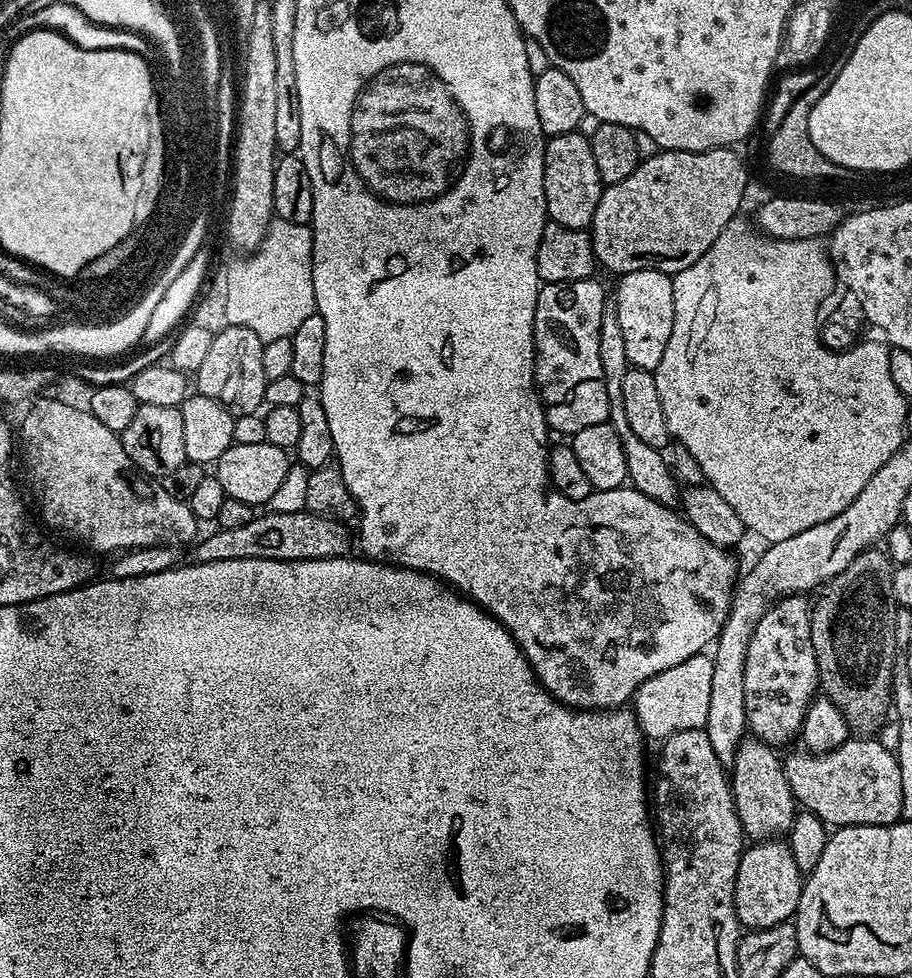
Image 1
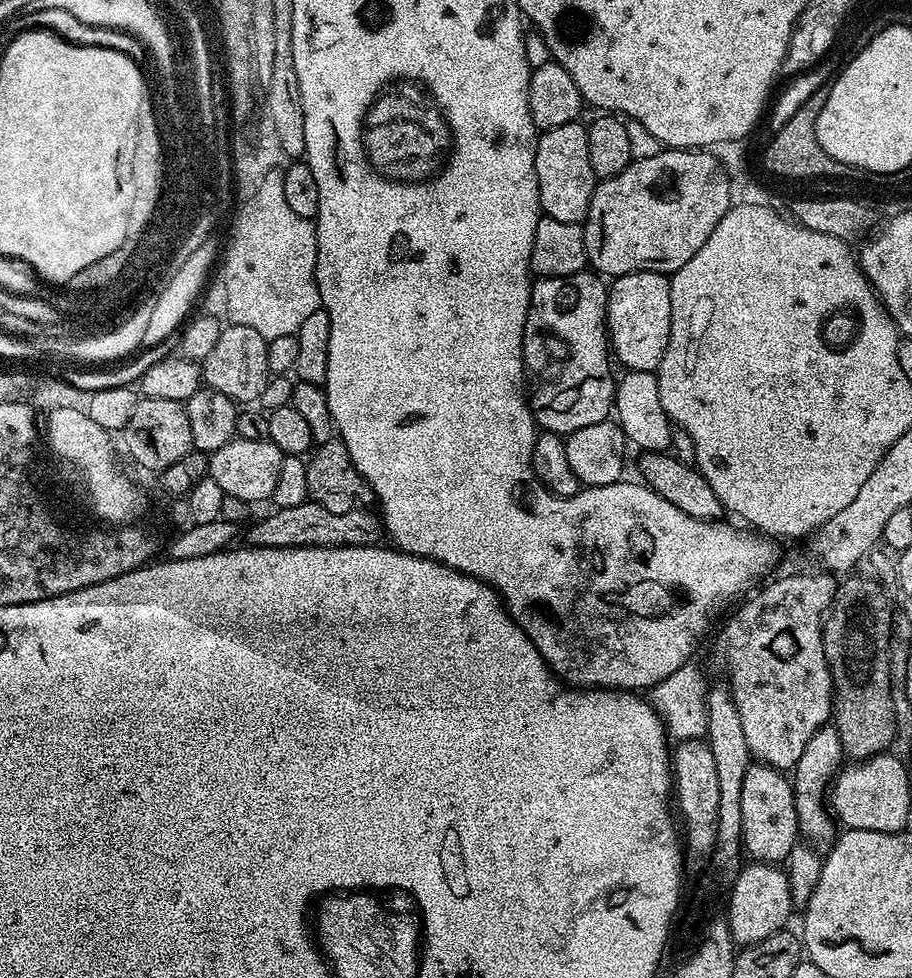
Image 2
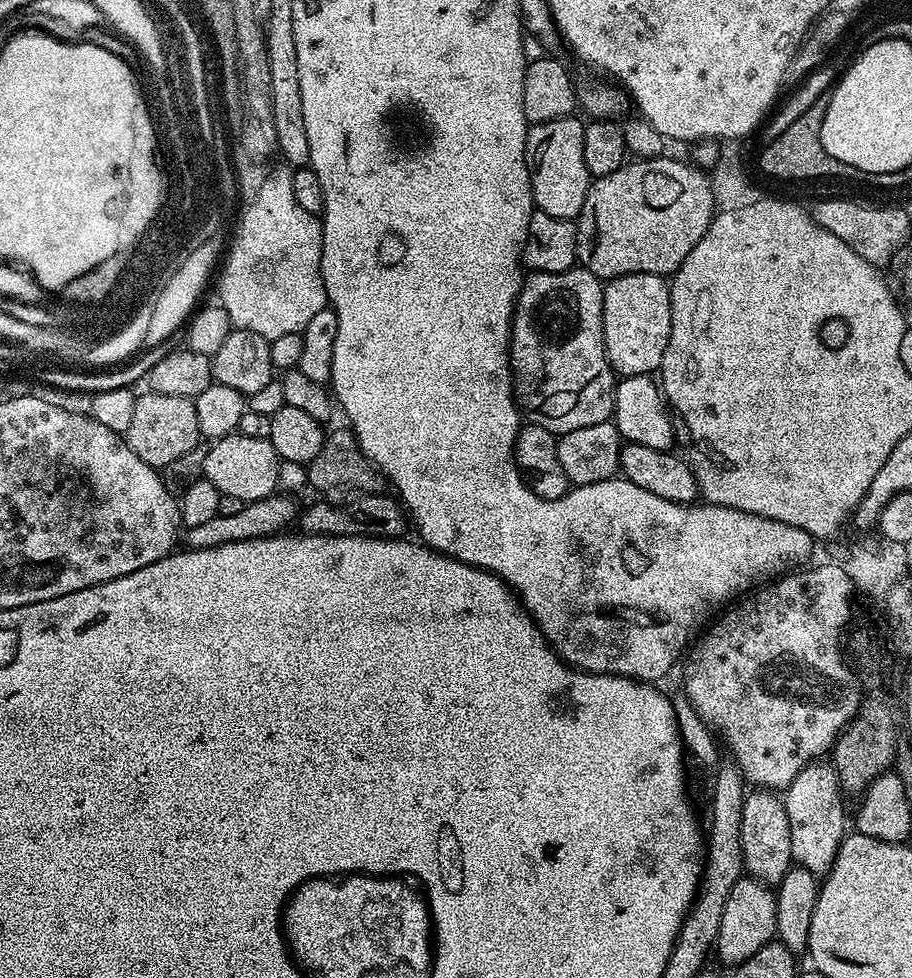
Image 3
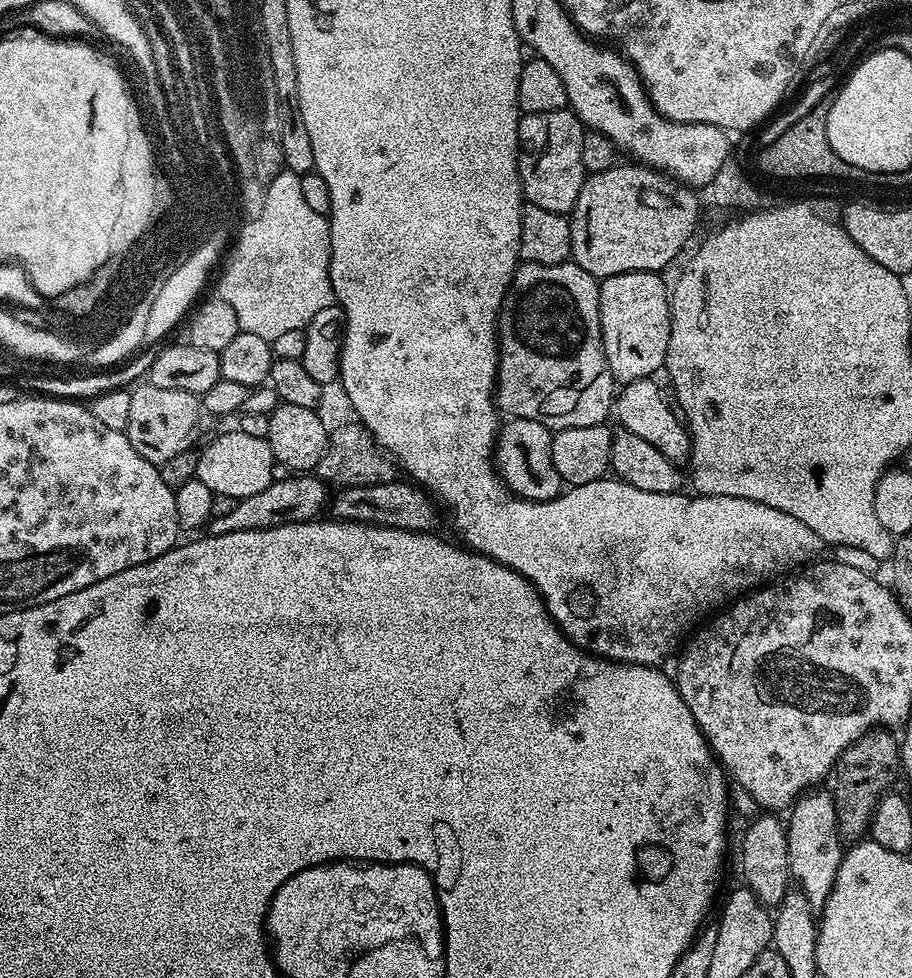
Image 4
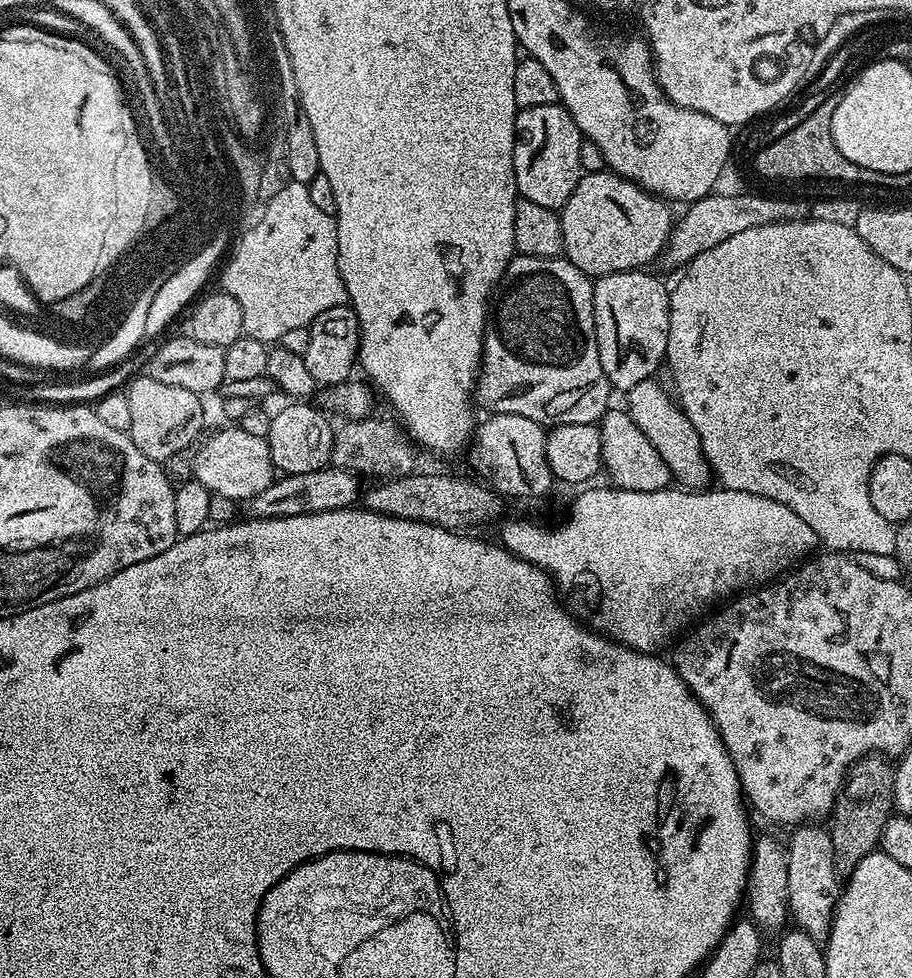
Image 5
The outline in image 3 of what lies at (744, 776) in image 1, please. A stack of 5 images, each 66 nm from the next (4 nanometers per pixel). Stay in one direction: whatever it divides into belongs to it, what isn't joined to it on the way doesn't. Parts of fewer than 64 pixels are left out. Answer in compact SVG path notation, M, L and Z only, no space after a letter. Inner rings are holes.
M756 788L745 795L742 806L742 854L745 873L769 886L778 885L794 864L790 850L790 818L786 818L786 806L775 791Z

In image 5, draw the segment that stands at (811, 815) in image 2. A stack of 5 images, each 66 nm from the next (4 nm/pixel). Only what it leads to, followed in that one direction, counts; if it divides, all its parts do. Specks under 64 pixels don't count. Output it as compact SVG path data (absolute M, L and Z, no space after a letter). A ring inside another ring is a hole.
M805 822L791 829L792 837L788 842L786 840L786 879L790 889L788 910L795 927L810 938L824 942L832 929L832 919L836 913L836 901L840 898L842 884L832 857L834 846L831 831L827 827L819 828L820 826L816 822Z

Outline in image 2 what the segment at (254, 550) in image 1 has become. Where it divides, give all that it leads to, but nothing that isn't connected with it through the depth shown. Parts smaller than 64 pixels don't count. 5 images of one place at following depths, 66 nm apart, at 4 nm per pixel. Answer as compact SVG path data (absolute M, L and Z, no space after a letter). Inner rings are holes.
M316 503L292 504L264 516L248 532L247 543L254 548L301 548L302 546L366 546L385 535L384 525L375 511L354 507L348 513L335 513Z

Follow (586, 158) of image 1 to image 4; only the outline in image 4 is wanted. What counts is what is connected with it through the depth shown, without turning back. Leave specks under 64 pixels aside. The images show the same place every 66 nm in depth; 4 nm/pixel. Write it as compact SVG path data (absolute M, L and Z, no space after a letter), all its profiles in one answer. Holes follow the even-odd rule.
M568 108L550 110L546 114L521 115L518 126L518 142L520 143L518 166L520 167L522 190L527 203L542 206L542 210L571 213L574 202L578 202L578 194L586 179L582 164L582 140L585 131L584 125Z

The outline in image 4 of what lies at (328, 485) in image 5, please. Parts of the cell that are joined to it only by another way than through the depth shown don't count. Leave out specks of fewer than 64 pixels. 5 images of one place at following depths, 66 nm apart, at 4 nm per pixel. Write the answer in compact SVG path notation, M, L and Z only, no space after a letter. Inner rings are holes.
M288 474L285 480L273 479L266 490L259 494L250 494L238 502L238 506L231 514L213 516L206 525L209 536L230 534L234 530L258 530L259 528L273 528L287 524L301 524L307 520L315 520L325 511L326 501L330 492L323 480L315 474Z

